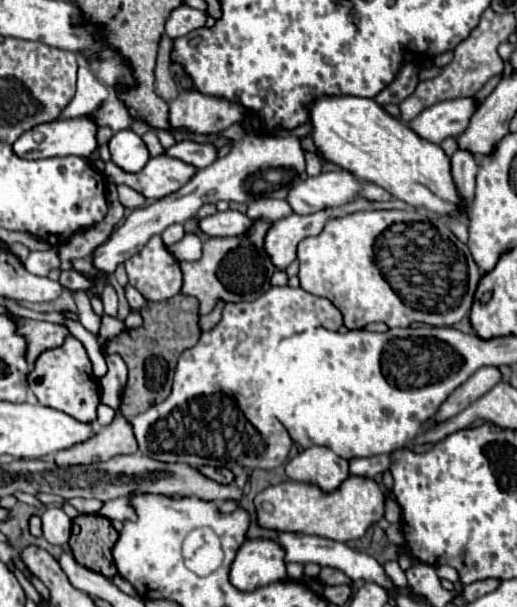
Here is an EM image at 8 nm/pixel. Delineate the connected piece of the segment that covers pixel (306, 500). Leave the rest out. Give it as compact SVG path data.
M358 476L346 478L342 486L330 494L324 494L318 486L288 480L256 494L254 508L256 522L262 528L274 532L314 534L338 542L348 542L364 536L364 532L384 516L384 492L372 478Z

